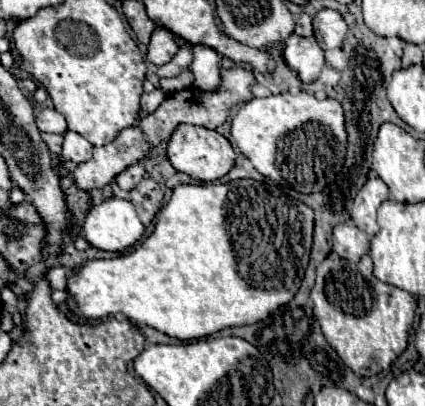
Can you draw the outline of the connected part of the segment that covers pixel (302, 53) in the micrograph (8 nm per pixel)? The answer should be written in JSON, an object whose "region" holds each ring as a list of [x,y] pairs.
{"region":[[[290,35],[284,41],[284,61],[290,69],[294,69],[300,77],[300,81],[310,83],[320,77],[320,71],[324,67],[324,51],[316,43],[314,37],[300,37]]]}

